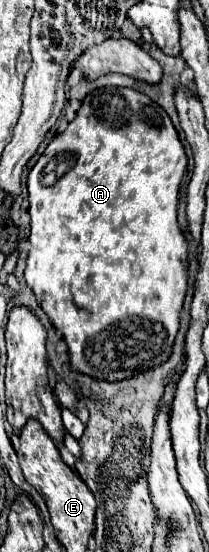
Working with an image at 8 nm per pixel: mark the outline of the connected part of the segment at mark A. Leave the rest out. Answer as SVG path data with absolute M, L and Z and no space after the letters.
M103 87L89 93L75 119L67 125L67 129L55 135L45 147L43 155L37 159L33 169L27 175L29 189L29 215L31 215L31 233L29 233L29 257L25 279L33 289L39 307L47 313L51 323L63 333L63 339L69 345L71 367L87 373L95 379L127 379L135 375L135 371L147 371L165 363L171 355L175 335L179 331L179 311L183 305L183 297L187 291L187 239L177 225L177 195L179 185L183 181L187 169L187 155L179 141L179 135L169 119L169 115L147 95L129 87Z

